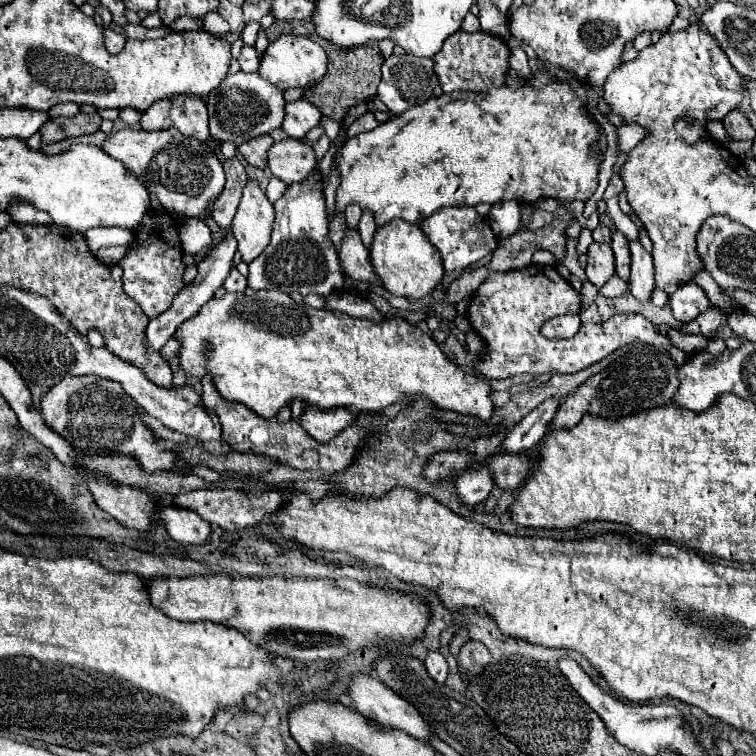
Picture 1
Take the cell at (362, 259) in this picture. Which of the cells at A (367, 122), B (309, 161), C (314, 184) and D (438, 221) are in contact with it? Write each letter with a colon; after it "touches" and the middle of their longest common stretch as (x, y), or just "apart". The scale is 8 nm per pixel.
A: apart
B: apart
C: touches (340, 264)
D: apart

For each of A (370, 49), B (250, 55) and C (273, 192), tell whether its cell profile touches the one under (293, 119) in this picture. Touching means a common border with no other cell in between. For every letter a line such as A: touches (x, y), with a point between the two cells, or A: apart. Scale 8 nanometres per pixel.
A: touches (314, 105)
B: apart
C: apart

